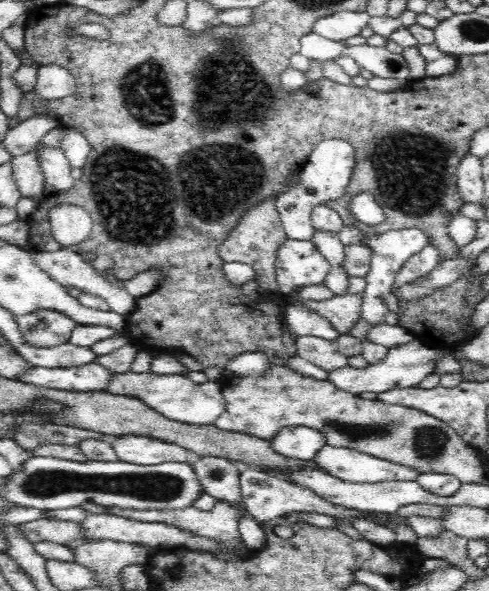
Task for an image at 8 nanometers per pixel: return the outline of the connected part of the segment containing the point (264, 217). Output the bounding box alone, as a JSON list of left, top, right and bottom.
[219,198,288,295]

